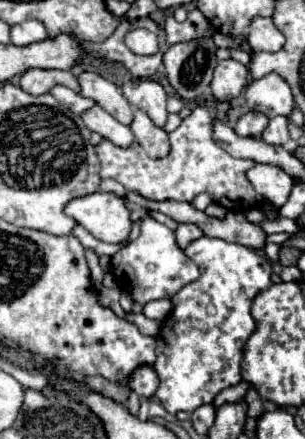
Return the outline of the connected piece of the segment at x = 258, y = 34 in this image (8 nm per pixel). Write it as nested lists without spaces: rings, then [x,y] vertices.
[[[256,16],[250,24],[248,44],[250,44],[252,52],[278,52],[284,46],[284,36],[274,26],[272,18]]]

